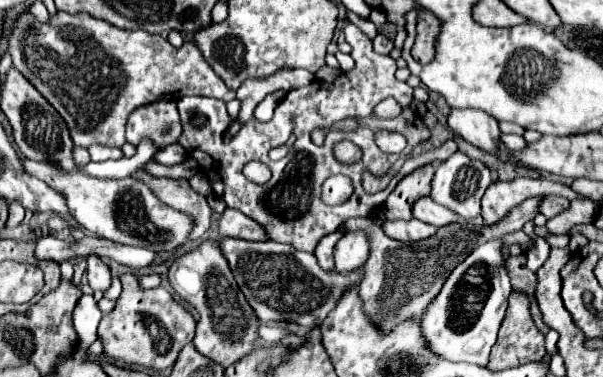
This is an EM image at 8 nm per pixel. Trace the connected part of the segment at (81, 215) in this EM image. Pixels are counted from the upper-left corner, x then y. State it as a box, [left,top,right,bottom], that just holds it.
[22,159,192,253]

